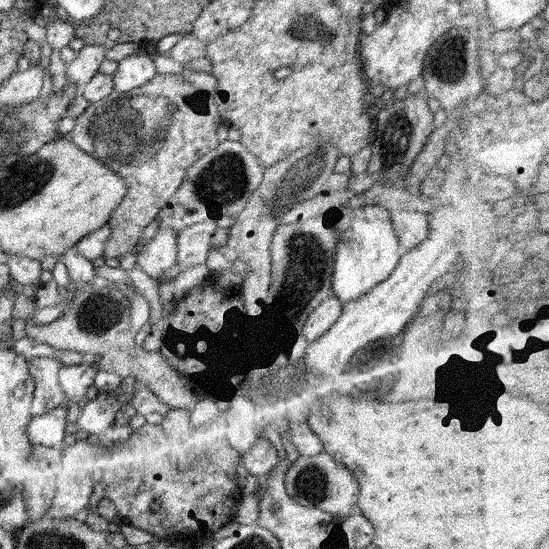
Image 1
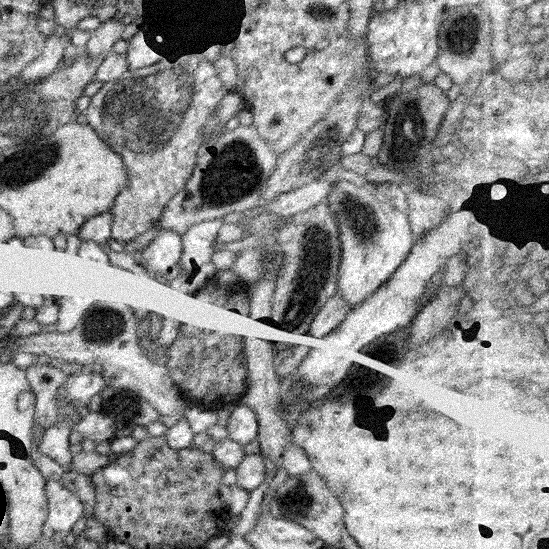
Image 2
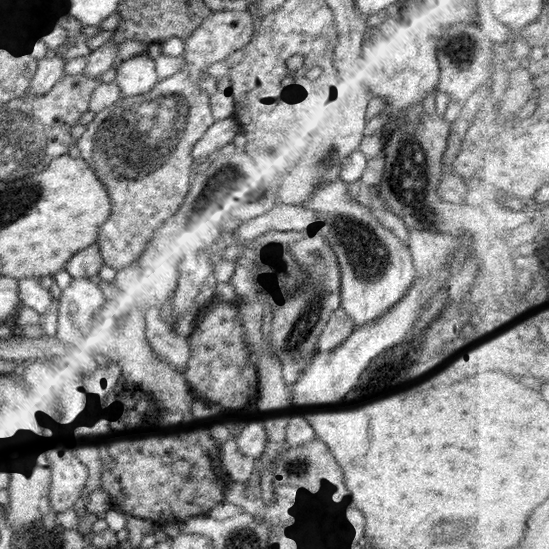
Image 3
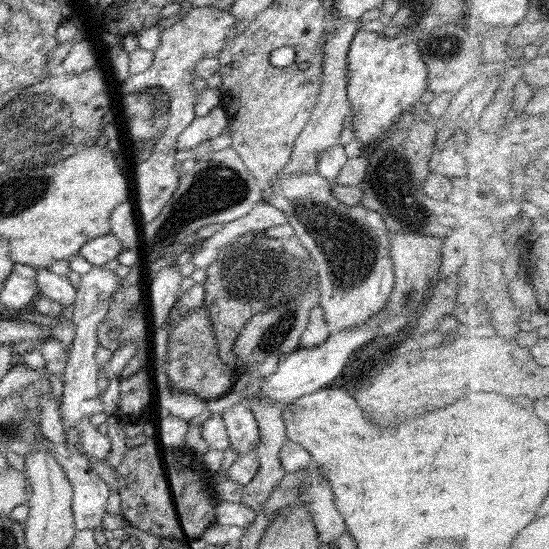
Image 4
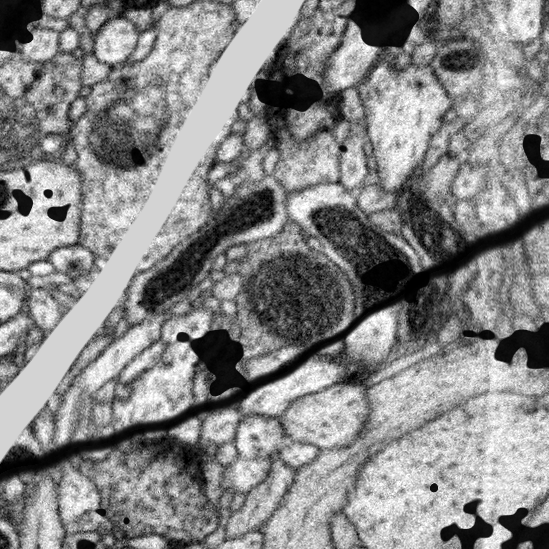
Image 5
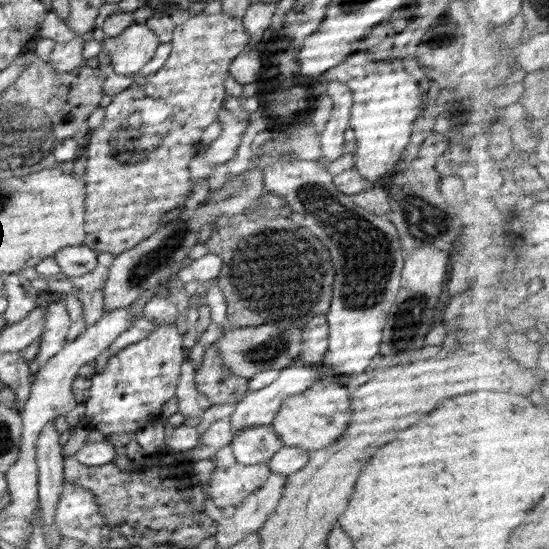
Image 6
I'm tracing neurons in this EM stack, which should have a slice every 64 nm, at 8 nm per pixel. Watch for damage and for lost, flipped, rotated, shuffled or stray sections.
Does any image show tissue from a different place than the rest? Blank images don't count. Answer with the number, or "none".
none

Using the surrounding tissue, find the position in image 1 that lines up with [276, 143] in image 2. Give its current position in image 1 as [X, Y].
[265, 158]

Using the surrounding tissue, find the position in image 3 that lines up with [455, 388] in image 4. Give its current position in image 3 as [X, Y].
[463, 366]

